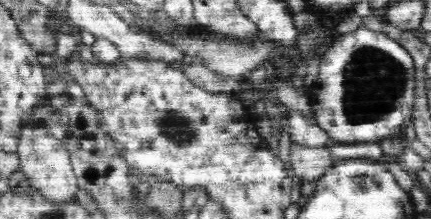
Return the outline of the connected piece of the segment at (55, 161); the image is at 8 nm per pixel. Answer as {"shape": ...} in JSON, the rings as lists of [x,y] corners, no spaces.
{"shape":[[[29,123],[24,126],[16,152],[20,159],[19,170],[27,176],[30,186],[38,189],[44,198],[56,203],[67,203],[76,199],[79,184],[70,155],[62,141],[54,138],[44,123]]]}

